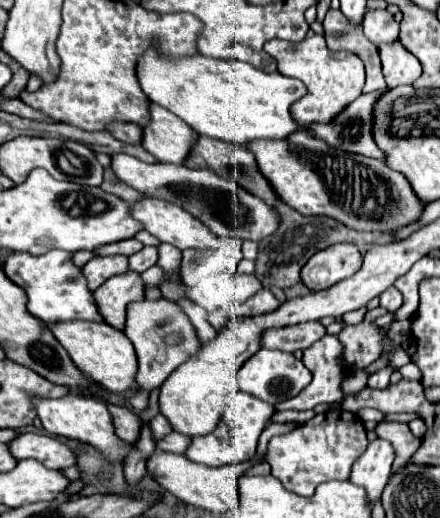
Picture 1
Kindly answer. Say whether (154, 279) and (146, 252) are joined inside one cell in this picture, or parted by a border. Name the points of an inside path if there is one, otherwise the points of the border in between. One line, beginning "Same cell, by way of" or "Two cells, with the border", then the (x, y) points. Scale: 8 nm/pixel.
Two cells, with the border (141, 274), (143, 273), (143, 271), (149, 269), (149, 267), (152, 267), (153, 265), (157, 264)

